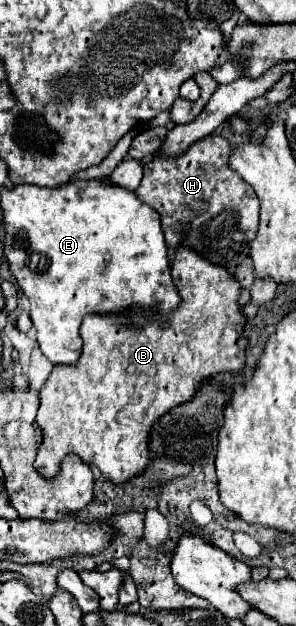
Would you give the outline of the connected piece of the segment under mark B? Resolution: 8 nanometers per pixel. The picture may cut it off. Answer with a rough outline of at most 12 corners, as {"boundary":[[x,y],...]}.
{"boundary":[[175,252],[181,306],[87,316],[41,388],[47,480],[113,484],[153,424],[245,366],[239,282]]}

